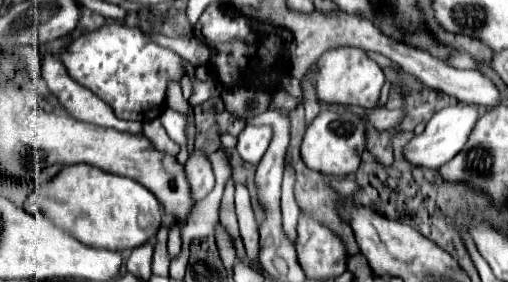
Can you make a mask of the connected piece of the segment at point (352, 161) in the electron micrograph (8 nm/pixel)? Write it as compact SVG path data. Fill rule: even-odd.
M319 112L303 136L301 156L305 164L321 174L349 176L361 164L361 154L367 146L367 128L361 118L351 112Z

